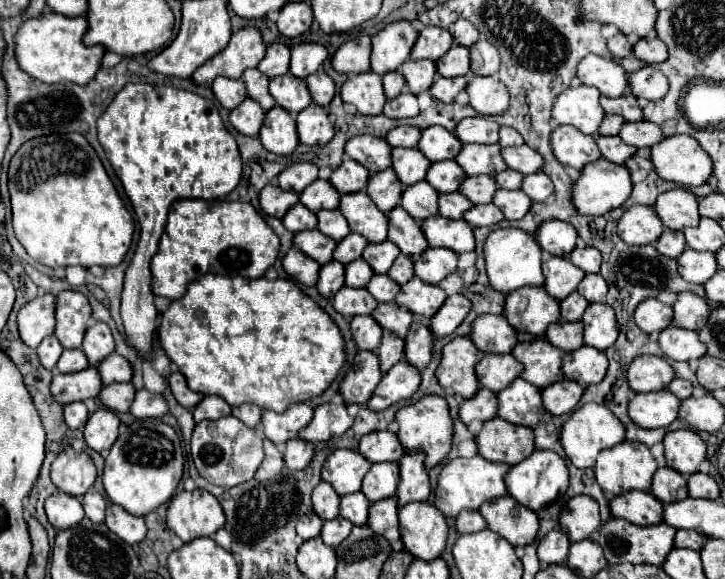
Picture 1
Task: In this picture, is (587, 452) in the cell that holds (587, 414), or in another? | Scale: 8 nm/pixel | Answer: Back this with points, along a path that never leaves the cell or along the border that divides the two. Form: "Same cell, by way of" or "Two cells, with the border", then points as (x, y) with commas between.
Same cell, by way of (584, 433)

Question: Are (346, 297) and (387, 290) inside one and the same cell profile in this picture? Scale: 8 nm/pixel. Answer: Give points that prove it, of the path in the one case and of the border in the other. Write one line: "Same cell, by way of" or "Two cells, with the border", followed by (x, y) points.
Two cells, with the border (366, 288), (372, 294), (372, 297), (374, 297), (374, 299), (378, 301), (379, 304)

